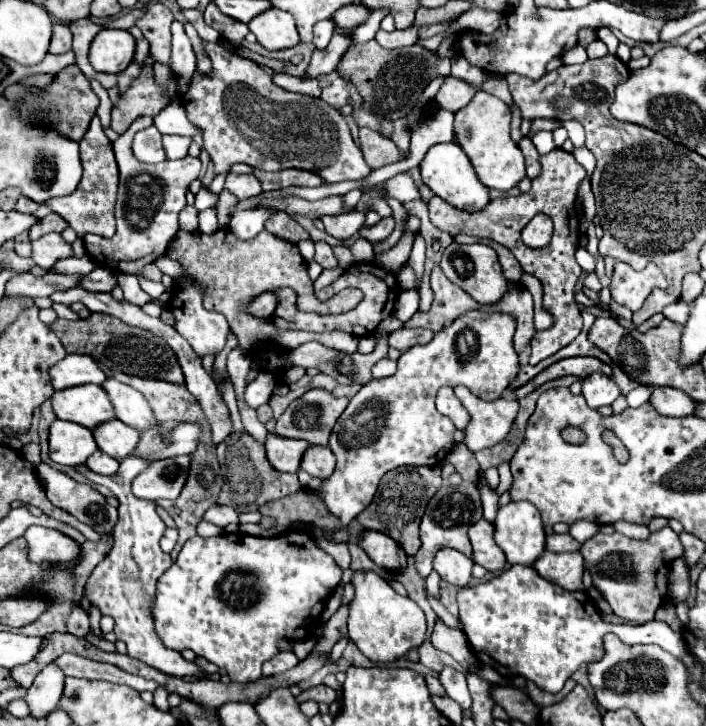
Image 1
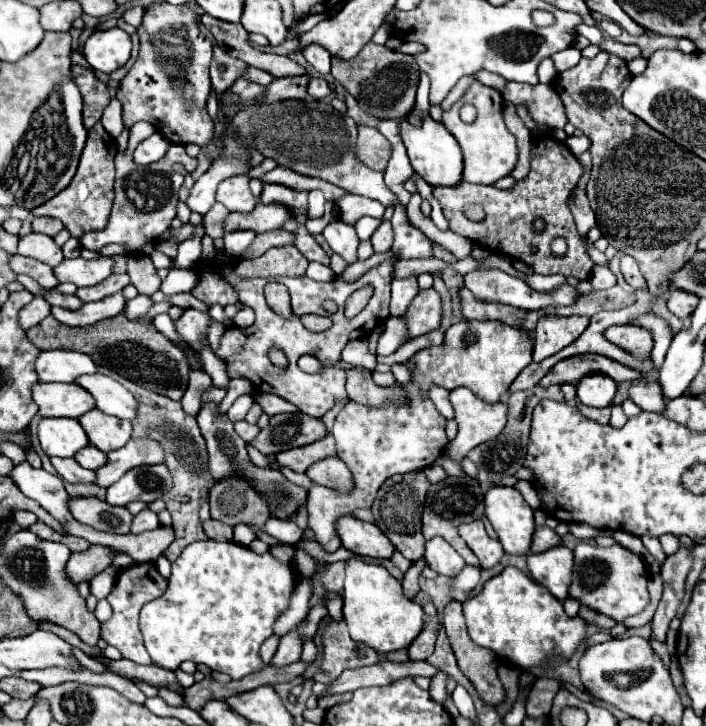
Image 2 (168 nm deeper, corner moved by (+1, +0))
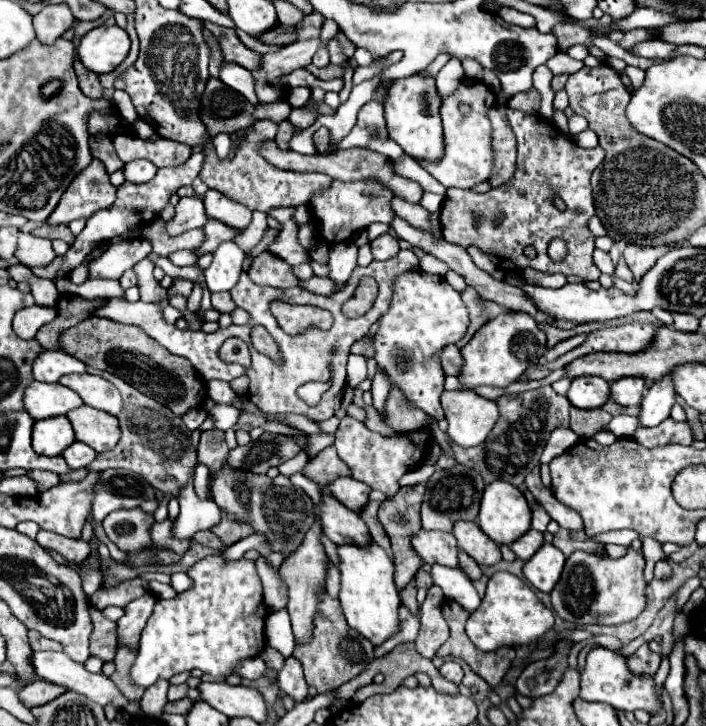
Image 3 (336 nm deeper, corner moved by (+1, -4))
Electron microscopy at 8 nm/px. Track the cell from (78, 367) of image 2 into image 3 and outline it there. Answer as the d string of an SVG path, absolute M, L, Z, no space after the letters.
M41 351L33 363L33 377L35 381L55 383L59 377L69 373L85 373L87 367L83 361L63 353L63 351Z

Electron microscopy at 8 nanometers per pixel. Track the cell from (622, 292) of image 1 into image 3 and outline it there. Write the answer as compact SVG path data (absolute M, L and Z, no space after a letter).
M627 245L625 251L623 251L623 257L625 257L625 263L627 267L633 271L635 275L635 281L639 281L639 277L643 277L643 273L647 273L647 269L651 269L651 265L655 265L655 261L667 253L669 247L663 245L663 247L635 247L635 245Z

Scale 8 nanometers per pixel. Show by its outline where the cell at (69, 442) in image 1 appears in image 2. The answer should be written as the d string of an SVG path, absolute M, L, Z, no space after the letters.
M67 417L43 419L37 427L37 437L49 457L73 457L89 443L79 421Z

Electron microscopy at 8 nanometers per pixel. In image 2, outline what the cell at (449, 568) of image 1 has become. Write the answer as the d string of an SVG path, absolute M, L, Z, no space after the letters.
M443 537L425 541L425 561L433 571L447 577L455 577L465 567L463 557Z

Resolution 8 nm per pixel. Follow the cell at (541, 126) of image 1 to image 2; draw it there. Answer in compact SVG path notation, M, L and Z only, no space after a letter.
M507 83L501 91L503 99L513 105L527 105L531 117L551 129L563 129L567 123L565 107L559 95L549 85L523 85Z

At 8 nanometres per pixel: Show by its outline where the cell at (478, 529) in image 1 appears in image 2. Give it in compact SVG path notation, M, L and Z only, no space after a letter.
M481 519L459 525L459 535L465 539L465 543L471 547L471 551L479 557L483 569L491 569L501 561L505 551L499 541L495 541L487 535Z

